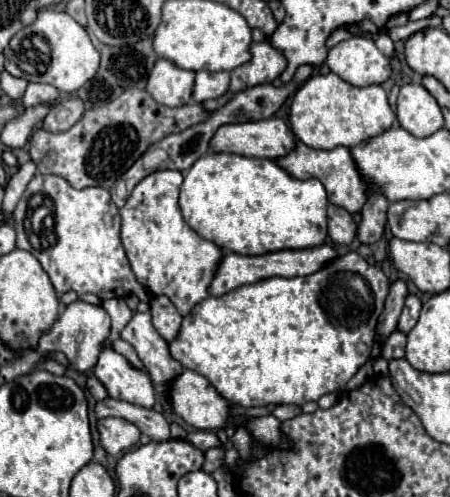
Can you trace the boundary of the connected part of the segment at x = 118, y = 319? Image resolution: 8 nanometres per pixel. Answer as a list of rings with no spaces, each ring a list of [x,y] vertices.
[[[105,299],[103,307],[111,317],[111,335],[103,341],[103,347],[111,347],[111,343],[121,335],[123,327],[129,323],[133,311],[127,307],[123,299]]]

